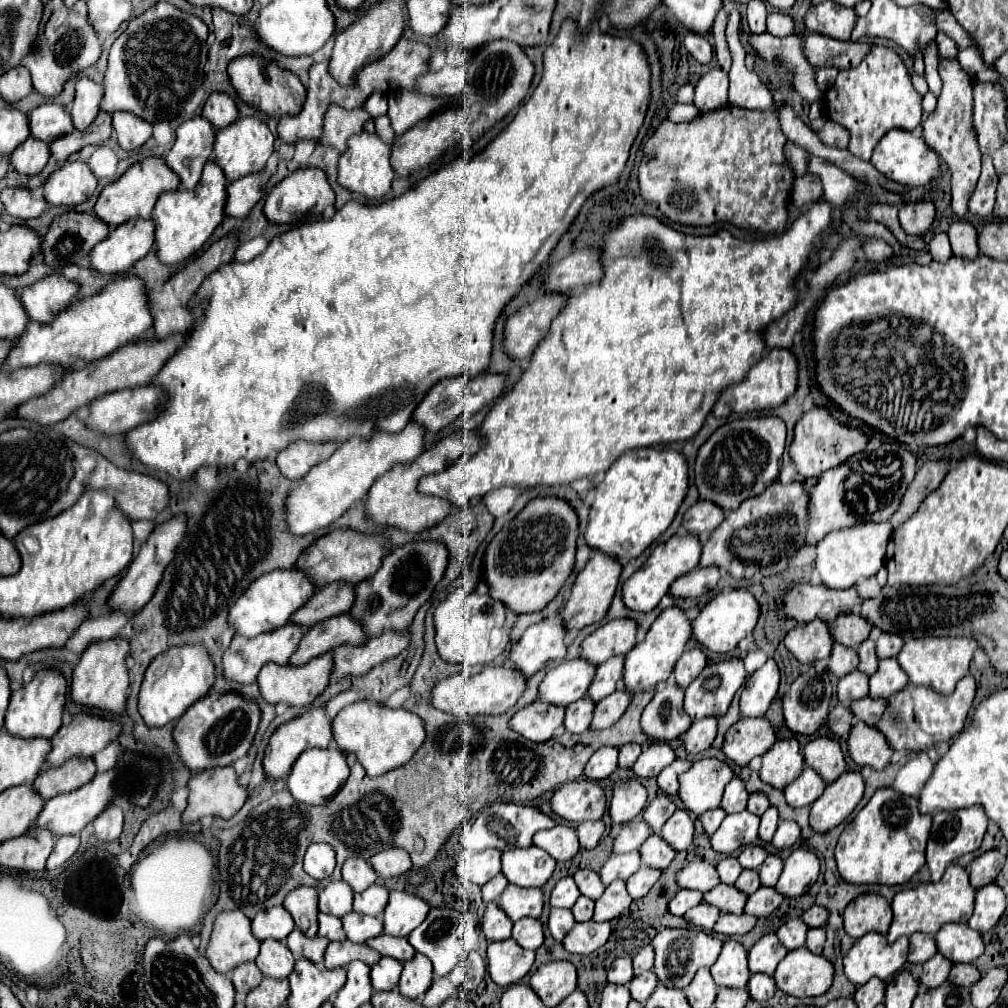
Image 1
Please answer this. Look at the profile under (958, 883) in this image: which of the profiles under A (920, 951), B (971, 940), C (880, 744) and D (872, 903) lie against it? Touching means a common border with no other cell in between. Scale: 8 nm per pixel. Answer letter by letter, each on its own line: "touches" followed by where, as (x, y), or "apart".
A: touches (921, 932)
B: touches (947, 922)
C: apart
D: touches (892, 917)

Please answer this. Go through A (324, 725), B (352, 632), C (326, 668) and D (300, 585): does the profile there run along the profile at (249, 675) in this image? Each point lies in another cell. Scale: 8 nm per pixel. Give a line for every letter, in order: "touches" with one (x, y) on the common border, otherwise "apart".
A: apart
B: touches (298, 645)
C: touches (267, 663)
D: touches (260, 633)

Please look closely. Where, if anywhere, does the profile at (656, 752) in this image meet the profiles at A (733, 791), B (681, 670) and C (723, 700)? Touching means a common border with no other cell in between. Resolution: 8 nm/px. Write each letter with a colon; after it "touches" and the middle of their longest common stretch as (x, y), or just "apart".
A: apart
B: apart
C: apart

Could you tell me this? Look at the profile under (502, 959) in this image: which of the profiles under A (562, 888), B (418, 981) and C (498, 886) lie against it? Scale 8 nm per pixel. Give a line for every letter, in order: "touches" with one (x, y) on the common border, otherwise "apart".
A: apart
B: apart
C: apart

